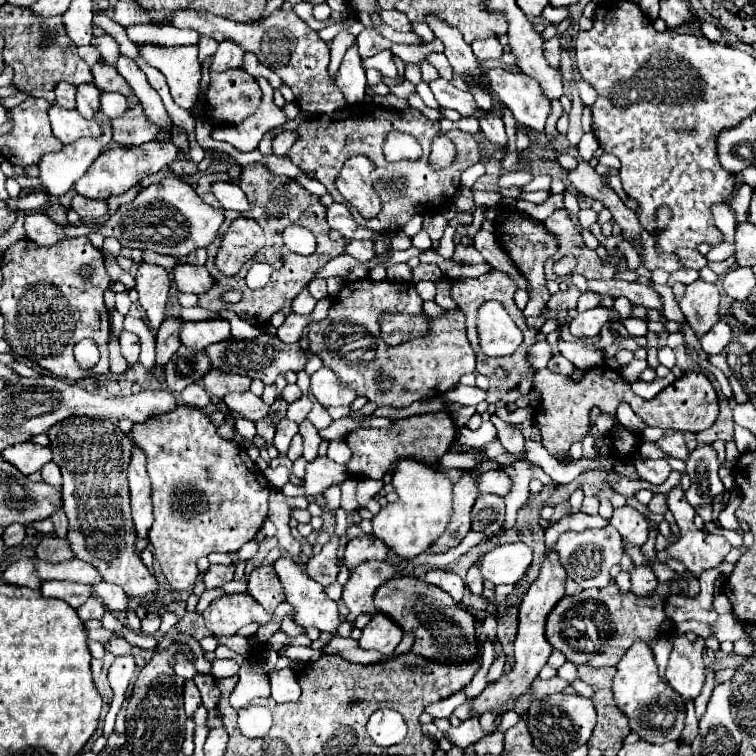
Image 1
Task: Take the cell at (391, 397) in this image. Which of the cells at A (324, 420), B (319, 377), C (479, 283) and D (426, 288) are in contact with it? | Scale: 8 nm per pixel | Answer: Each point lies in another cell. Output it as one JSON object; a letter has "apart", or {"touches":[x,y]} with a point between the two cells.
{"A":"apart","B":{"touches":[339,379]},"C":{"touches":[464,321]},"D":{"touches":[417,292]}}

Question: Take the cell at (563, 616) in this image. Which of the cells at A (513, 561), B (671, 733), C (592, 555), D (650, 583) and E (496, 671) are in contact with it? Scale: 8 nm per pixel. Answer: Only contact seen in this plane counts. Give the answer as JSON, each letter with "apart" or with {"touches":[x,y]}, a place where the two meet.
{"A":"apart","B":{"touches":[632,645]},"C":{"touches":[596,587]},"D":{"touches":[643,595]},"E":"apart"}

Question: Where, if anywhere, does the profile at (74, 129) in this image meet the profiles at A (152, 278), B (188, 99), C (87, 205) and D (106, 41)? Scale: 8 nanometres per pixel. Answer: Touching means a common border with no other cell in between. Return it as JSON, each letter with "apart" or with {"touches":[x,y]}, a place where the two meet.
{"A":"apart","B":"apart","C":"apart","D":"apart"}

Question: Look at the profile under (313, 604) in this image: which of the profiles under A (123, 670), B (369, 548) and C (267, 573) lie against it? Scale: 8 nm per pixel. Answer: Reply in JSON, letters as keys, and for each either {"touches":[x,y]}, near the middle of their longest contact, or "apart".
{"A":"apart","B":"apart","C":{"touches":[279,581]}}

